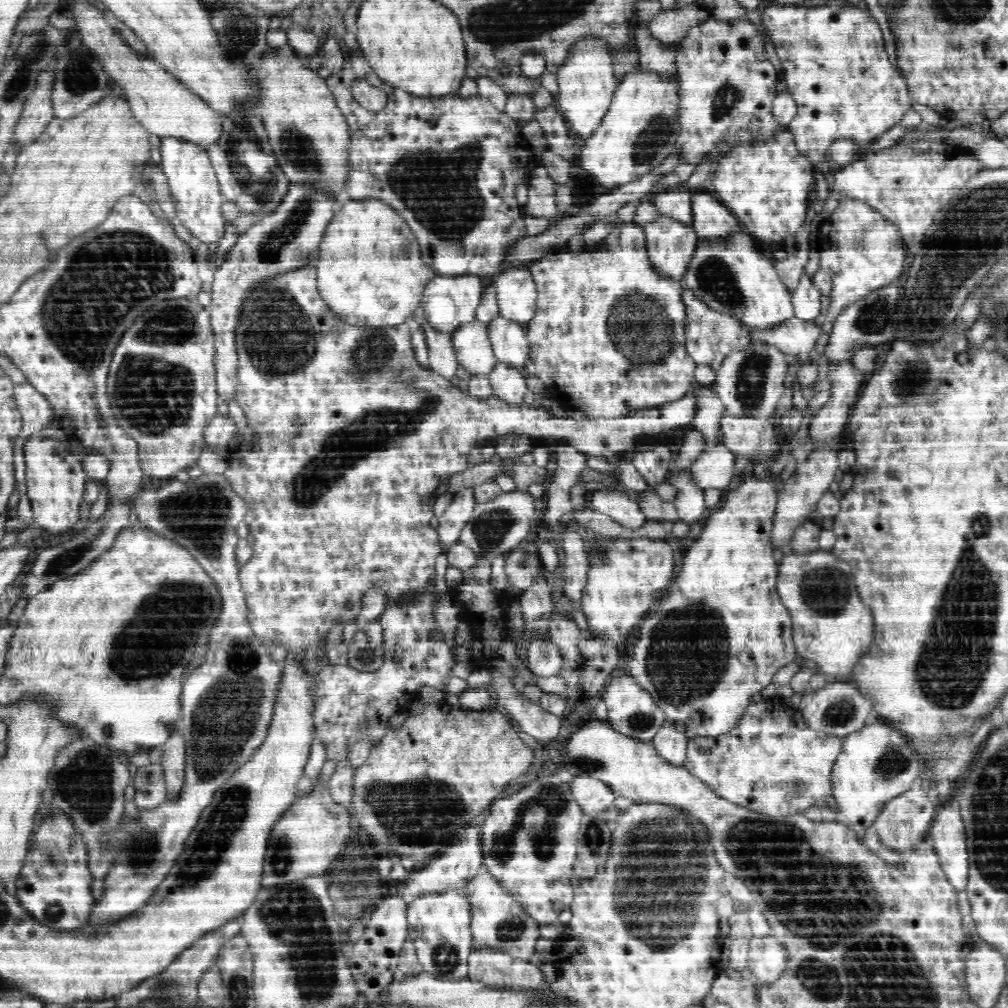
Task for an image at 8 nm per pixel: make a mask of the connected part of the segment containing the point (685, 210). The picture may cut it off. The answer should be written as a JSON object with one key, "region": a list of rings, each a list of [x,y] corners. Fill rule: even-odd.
{"region":[[[687,187],[659,191],[650,197],[660,215],[691,226],[692,190]]]}

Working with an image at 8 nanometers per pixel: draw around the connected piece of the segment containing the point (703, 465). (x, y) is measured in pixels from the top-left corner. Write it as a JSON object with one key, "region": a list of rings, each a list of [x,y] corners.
{"region":[[[726,446],[710,447],[691,464],[694,484],[706,490],[724,489],[734,480],[734,454]]]}

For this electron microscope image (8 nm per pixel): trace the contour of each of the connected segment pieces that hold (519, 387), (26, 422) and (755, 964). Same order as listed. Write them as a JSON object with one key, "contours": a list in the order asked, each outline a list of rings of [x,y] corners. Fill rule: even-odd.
{"contours":[[[[498,361],[487,376],[494,395],[502,402],[519,405],[523,403],[524,394],[528,392],[526,377],[520,370]]],[[[30,383],[15,385],[15,399],[22,417],[22,428],[16,436],[13,447],[15,479],[25,478],[24,444],[35,432],[42,431],[48,424],[57,424],[54,411],[46,397]]],[[[766,936],[760,940],[750,940],[750,968],[752,972],[748,974],[752,977],[758,985],[774,982],[783,972],[787,966],[787,952],[784,950],[782,943],[774,936]]]]}

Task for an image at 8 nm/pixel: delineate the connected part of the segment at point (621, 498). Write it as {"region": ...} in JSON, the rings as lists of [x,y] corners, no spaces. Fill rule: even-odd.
{"region":[[[612,487],[585,493],[585,506],[594,512],[608,514],[612,520],[632,530],[644,526],[648,520],[632,493]]]}

